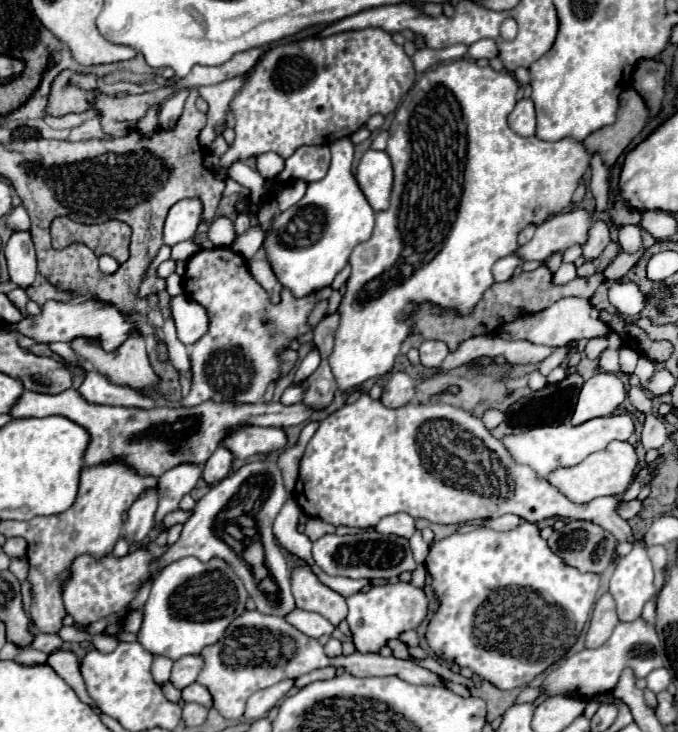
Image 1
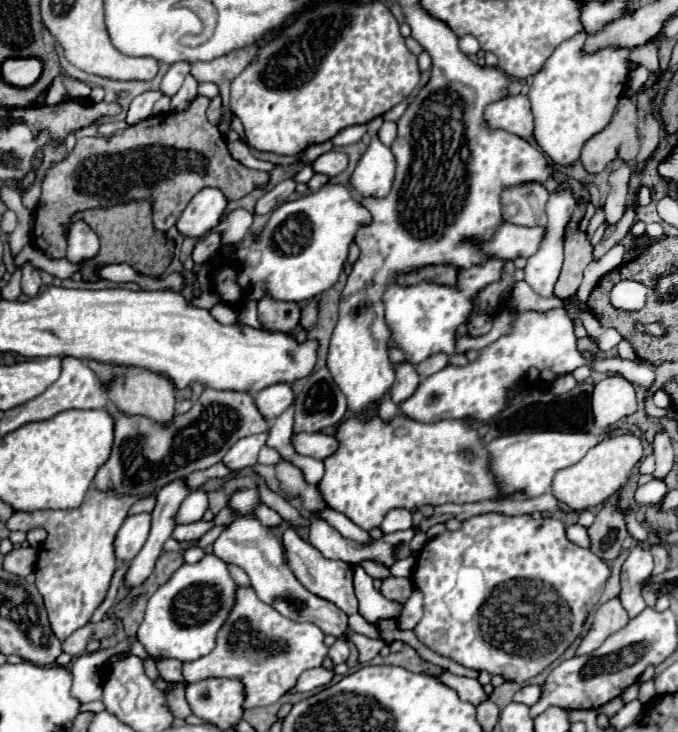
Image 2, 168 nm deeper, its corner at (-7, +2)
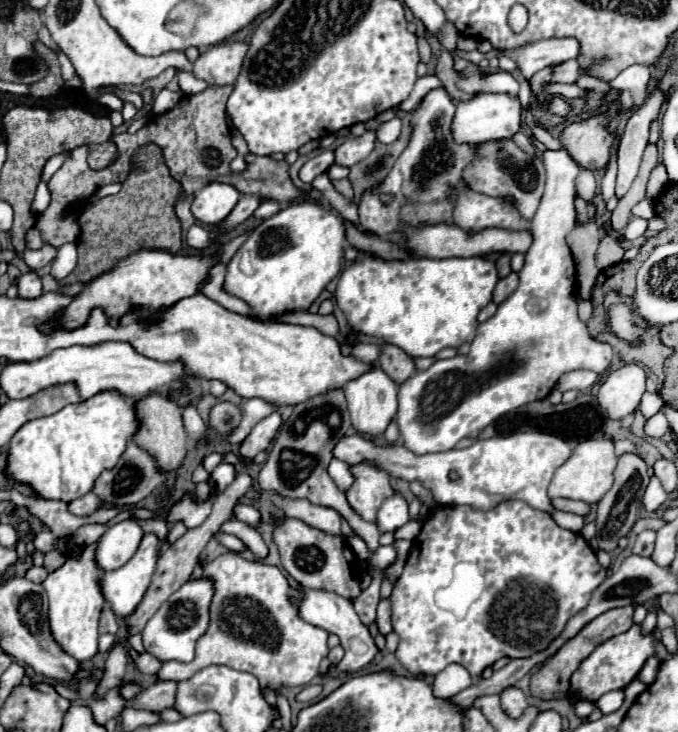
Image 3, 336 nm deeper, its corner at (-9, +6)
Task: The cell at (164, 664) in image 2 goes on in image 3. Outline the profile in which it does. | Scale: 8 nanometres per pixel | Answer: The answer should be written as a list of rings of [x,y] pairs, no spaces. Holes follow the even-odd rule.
[[[143,653],[139,655],[139,659],[135,661],[135,667],[141,671],[141,673],[147,673],[147,675],[157,675],[157,669],[161,669],[161,661],[149,653]]]

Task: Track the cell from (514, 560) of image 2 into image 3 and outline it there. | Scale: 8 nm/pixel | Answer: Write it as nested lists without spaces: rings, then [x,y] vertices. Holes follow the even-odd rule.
[[[505,501],[489,511],[473,509],[469,505],[439,507],[423,523],[419,537],[413,541],[405,569],[403,569],[401,577],[395,581],[393,593],[389,597],[393,603],[393,631],[399,635],[399,645],[397,645],[395,657],[413,675],[437,675],[447,665],[459,663],[471,673],[471,677],[479,677],[483,673],[483,669],[489,667],[491,663],[495,663],[497,659],[503,659],[503,657],[525,659],[525,657],[531,657],[533,653],[545,651],[565,631],[569,617],[577,615],[581,609],[585,609],[585,605],[589,605],[589,597],[593,595],[593,589],[597,589],[597,585],[601,585],[601,581],[605,581],[605,577],[607,577],[607,569],[597,561],[593,549],[589,547],[589,543],[583,539],[581,533],[561,529],[549,517],[549,513],[529,507],[529,505],[525,505],[525,501]]]

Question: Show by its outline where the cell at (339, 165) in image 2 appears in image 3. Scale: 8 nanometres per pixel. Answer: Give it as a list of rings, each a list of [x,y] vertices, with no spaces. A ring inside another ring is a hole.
[[[365,131],[361,137],[351,137],[339,147],[335,147],[335,163],[341,167],[351,167],[359,161],[363,161],[375,143],[375,133]]]

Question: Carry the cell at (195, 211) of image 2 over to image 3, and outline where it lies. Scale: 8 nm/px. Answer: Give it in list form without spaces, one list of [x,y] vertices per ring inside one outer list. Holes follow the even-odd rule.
[[[209,183],[193,197],[191,213],[195,213],[195,219],[203,225],[217,225],[223,221],[231,209],[239,201],[239,191],[225,183]]]

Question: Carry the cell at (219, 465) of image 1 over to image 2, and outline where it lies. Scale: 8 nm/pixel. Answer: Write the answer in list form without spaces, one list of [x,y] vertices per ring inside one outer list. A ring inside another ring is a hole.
[[[257,433],[257,435],[249,435],[249,437],[243,437],[239,439],[229,451],[227,455],[223,457],[223,463],[229,467],[229,469],[235,469],[235,471],[241,471],[241,469],[249,469],[257,463],[257,455],[259,455],[259,449],[261,445],[265,445],[269,433]]]

